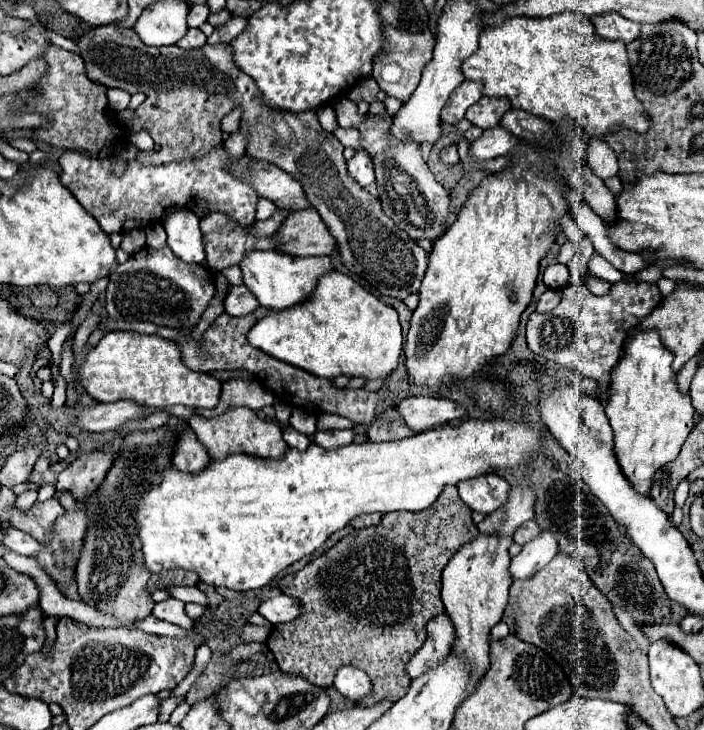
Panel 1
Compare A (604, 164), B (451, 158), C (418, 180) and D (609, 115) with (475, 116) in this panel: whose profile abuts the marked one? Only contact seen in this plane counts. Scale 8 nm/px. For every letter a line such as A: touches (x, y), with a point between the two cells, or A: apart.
A: apart
B: apart
C: apart
D: touches (500, 96)

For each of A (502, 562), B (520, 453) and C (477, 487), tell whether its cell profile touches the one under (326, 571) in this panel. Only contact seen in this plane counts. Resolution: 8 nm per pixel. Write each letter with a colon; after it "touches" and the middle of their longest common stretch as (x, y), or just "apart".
A: touches (446, 565)
B: touches (421, 509)
C: touches (462, 499)

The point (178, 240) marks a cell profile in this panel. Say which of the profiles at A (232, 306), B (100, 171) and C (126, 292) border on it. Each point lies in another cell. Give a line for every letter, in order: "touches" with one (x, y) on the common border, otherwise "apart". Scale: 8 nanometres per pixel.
A: apart
B: touches (178, 210)
C: touches (179, 257)

